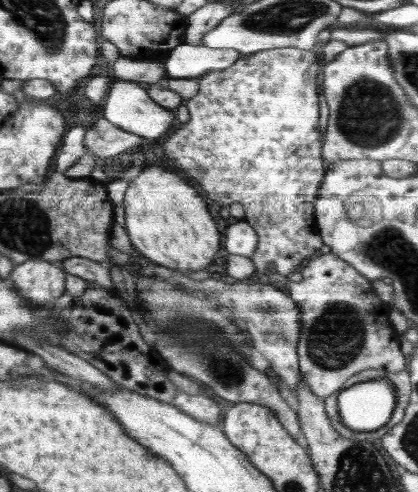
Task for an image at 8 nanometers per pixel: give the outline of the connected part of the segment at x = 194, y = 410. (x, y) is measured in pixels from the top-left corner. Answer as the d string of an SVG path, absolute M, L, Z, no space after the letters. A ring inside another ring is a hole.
M178 392L174 396L172 404L181 412L196 418L198 422L218 424L218 420L220 420L220 406L206 396L200 396L200 394L192 396L186 392Z

